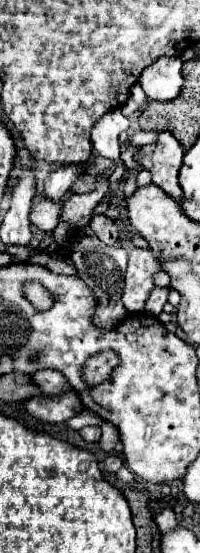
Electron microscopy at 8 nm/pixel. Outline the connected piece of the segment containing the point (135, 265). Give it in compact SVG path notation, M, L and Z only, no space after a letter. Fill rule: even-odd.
M130 249L122 289L124 307L144 307L144 301L154 289L152 279L156 271L160 271L160 263L156 263L150 249Z

